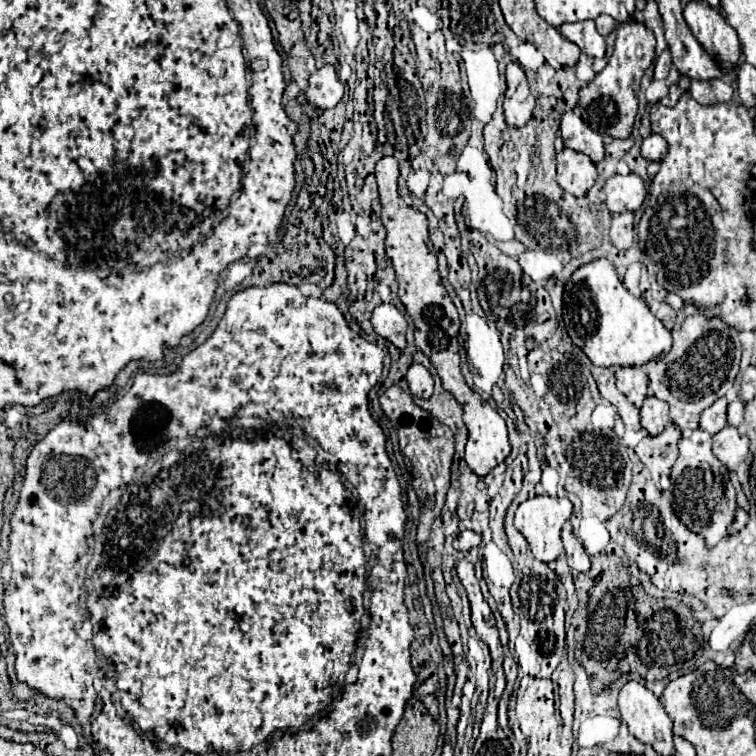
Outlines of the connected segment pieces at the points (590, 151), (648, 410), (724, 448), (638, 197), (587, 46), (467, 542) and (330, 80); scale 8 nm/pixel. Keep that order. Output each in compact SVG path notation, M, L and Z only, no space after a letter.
M565 112L563 120L561 120L561 136L567 148L573 148L577 152L583 152L591 158L593 164L597 164L605 152L603 152L603 144L601 144L601 134L593 132L579 114Z
M647 398L641 406L641 426L651 434L657 436L663 432L663 428L671 422L669 418L669 408L667 402L659 398Z
M725 426L721 432L713 436L713 454L721 460L727 470L735 472L741 462L747 460L751 440L747 434L741 434L733 426Z
M615 174L611 180L605 182L603 186L605 194L605 204L611 214L621 214L621 212L637 212L647 196L645 182L637 174Z
M581 20L573 24L563 24L561 34L575 42L581 52L585 52L591 58L603 58L605 56L605 38L597 32L593 20Z
M463 530L463 532L459 532L453 538L453 548L459 550L459 552L469 552L471 548L479 546L479 542L481 542L481 536L479 534L475 534L471 530Z
M321 66L311 78L309 88L305 90L309 104L315 108L333 108L343 96L343 84L337 78L333 66Z

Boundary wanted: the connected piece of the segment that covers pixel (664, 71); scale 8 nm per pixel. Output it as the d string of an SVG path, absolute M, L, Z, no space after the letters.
M665 48L655 62L655 78L667 78L669 68L671 68L671 52L669 52L669 48Z

